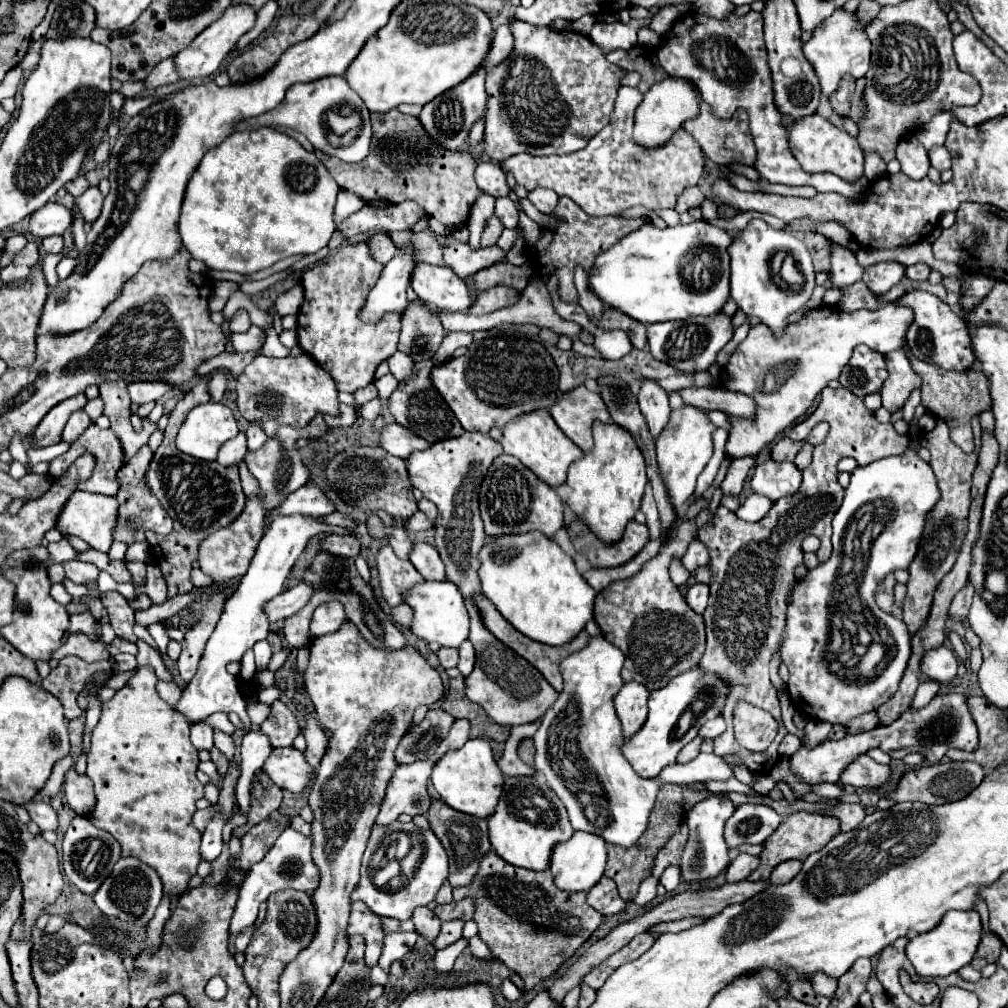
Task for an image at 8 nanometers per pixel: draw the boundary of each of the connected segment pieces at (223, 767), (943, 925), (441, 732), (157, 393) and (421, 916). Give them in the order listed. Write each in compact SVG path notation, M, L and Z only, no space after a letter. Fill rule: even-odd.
M216 747L210 751L210 759L212 759L212 763L216 765L218 773L220 773L220 775L226 775L226 771L228 771L228 759L226 759Z
M974 909L948 911L934 929L910 939L906 947L906 955L920 977L938 977L938 975L944 977L956 973L964 965L970 965L980 939L982 939L982 923L980 923L980 915Z
M440 707L428 709L424 721L418 727L412 727L398 743L398 747L396 747L398 765L406 765L406 763L414 763L418 759L430 757L430 753L434 753L436 745L450 731L452 721L454 721L454 717L450 717L450 713L442 711Z
M136 381L136 383L128 385L130 399L138 405L148 403L148 401L158 401L170 389L174 389L174 385L166 383L166 381Z
M418 907L412 915L412 921L416 925L416 931L428 941L434 943L434 939L440 933L440 921L436 921L436 917L432 915L432 911L428 907Z

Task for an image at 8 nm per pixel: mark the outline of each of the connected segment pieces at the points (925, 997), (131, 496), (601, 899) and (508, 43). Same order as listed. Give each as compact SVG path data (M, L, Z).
M901 969L900 970L900 985L904 989L904 993L908 993L910 999L922 1003L922 1005L928 1005L928 1001L932 1001L932 997L938 995L938 985L936 983L914 983L910 981L910 975Z
M148 445L140 447L138 453L124 465L122 473L118 473L118 481L120 481L120 491L116 495L116 499L120 501L120 515L118 515L118 533L114 535L116 541L124 541L128 545L132 545L134 541L142 539L142 533L144 533L144 527L140 525L142 523L142 515L146 513L146 509L162 509L160 501L150 493L148 485L146 485L146 471L148 471L148 465L152 461L152 449Z
M602 877L590 891L588 891L588 905L602 915L616 915L626 909L626 901L618 895L614 881Z
M504 23L494 31L494 41L492 41L492 49L488 55L488 63L498 65L498 63L506 61L512 53L512 47L514 47L514 37L510 33L508 23Z

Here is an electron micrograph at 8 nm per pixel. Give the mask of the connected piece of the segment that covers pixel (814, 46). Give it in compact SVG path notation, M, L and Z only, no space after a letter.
M836 9L832 17L824 19L822 25L818 25L818 31L814 31L814 39L804 45L804 55L814 65L822 93L832 95L844 75L852 75L854 79L866 75L866 71L870 69L870 39L866 37L866 33L858 33L858 29L854 29L852 13Z

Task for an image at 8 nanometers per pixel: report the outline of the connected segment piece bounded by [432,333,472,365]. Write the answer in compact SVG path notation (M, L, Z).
M448 333L444 337L444 341L442 341L442 345L440 345L440 349L438 349L438 353L434 355L432 361L436 365L446 363L448 359L452 359L454 349L458 349L458 347L470 347L470 343L472 343L472 335L470 333Z

